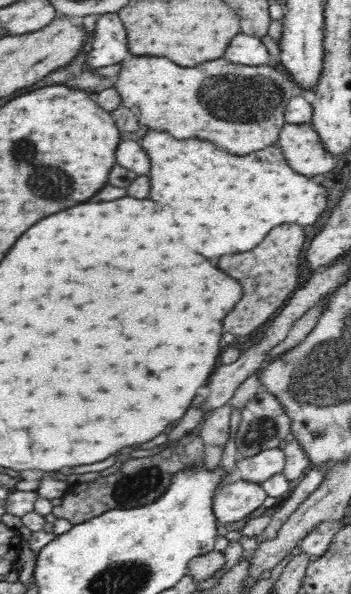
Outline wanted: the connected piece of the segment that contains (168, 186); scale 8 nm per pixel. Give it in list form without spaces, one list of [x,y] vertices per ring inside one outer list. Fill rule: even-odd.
[[[149,131],[141,139],[143,149],[147,151],[151,159],[151,199],[165,203],[169,207],[175,207],[173,217],[163,217],[163,205],[157,203],[157,211],[151,215],[151,223],[147,225],[147,231],[143,235],[153,235],[153,247],[161,249],[163,243],[173,249],[187,249],[193,253],[201,253],[207,259],[219,259],[223,255],[231,253],[243,253],[251,251],[255,245],[259,245],[265,235],[281,225],[281,223],[299,223],[299,225],[313,225],[321,213],[327,209],[327,191],[325,187],[313,183],[309,177],[303,177],[295,173],[279,147],[267,147],[259,153],[251,153],[247,157],[229,155],[215,147],[209,141],[201,139],[185,139],[179,141],[171,137],[169,133]]]

